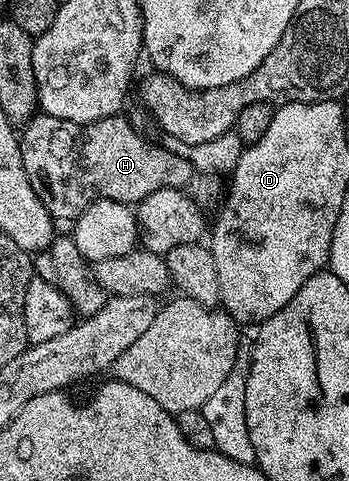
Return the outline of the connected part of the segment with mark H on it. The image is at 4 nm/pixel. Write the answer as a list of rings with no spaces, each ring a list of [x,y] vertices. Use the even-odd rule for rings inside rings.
[[[36,113],[20,131],[18,144],[20,157],[24,161],[24,173],[28,173],[28,181],[32,189],[36,189],[36,197],[48,209],[48,213],[56,221],[73,221],[78,218],[88,205],[98,199],[111,199],[127,205],[137,205],[148,193],[156,189],[171,187],[184,191],[195,203],[207,205],[214,198],[221,196],[224,187],[218,184],[219,176],[214,173],[201,175],[199,168],[191,163],[185,154],[177,155],[166,147],[157,147],[149,143],[128,120],[122,119],[121,114],[104,117],[95,123],[73,123],[60,117],[52,117],[45,113]]]

